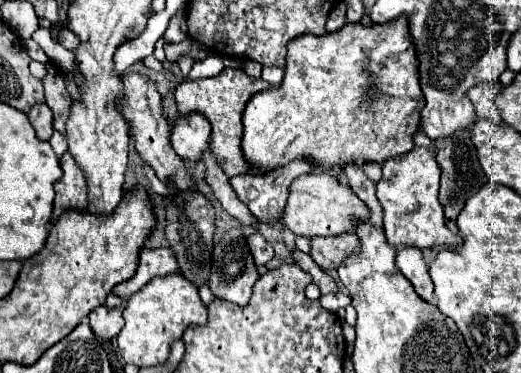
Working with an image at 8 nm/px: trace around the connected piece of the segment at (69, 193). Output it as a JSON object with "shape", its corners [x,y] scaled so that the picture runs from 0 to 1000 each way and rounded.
{"shape":[[[123,413],[115,424],[119,445],[119,477],[104,493],[107,509],[107,536],[104,536],[104,574],[100,595],[107,595],[131,558],[150,558],[154,568],[165,563],[169,542],[169,509],[165,509],[165,477],[161,461],[146,445],[146,429],[138,413]]]}

